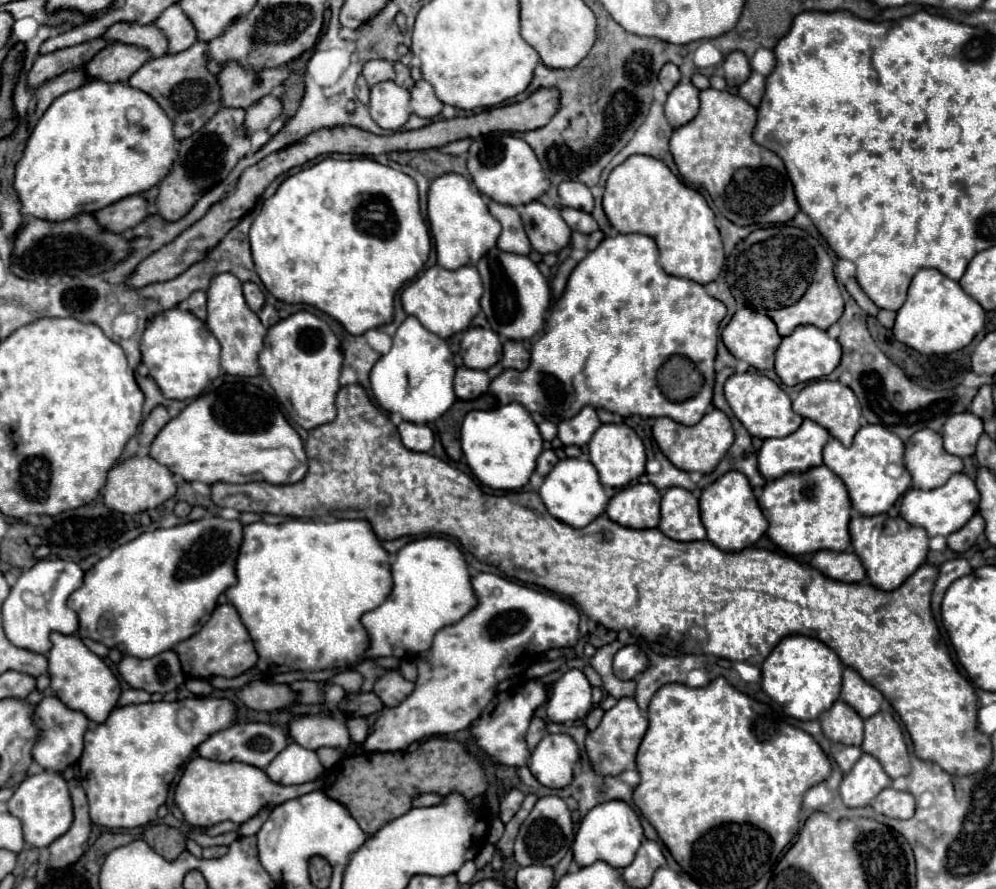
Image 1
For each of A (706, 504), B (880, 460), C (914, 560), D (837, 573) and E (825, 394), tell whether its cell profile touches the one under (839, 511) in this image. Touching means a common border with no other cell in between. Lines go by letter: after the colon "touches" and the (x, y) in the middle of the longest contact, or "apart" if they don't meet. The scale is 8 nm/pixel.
A: touches (762, 515)
B: touches (841, 482)
C: touches (849, 531)
D: touches (832, 550)
E: apart

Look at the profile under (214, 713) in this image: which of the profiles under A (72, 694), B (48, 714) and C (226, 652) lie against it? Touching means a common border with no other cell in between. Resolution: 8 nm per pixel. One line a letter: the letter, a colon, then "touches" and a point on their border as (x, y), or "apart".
A: touches (106, 718)
B: touches (83, 743)
C: apart

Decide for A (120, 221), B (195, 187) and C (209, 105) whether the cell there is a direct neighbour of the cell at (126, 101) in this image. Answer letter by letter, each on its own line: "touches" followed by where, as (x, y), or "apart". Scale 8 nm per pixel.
A: touches (117, 201)
B: touches (171, 165)
C: touches (158, 105)

